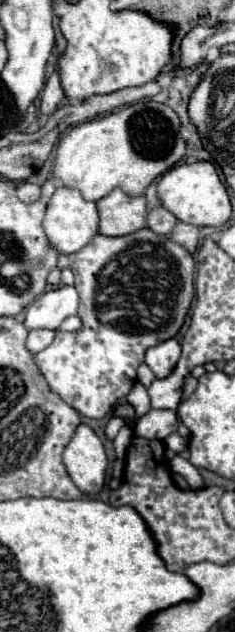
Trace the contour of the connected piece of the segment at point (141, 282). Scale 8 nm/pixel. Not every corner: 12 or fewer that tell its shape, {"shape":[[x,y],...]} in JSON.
{"shape":[[144,227],[70,255],[82,329],[34,359],[102,419],[180,331],[194,259]]}

